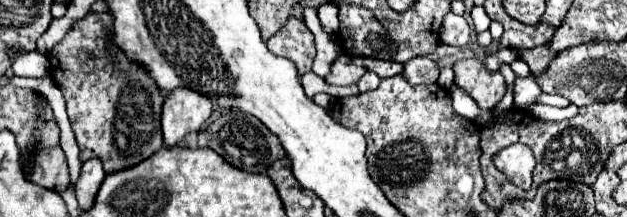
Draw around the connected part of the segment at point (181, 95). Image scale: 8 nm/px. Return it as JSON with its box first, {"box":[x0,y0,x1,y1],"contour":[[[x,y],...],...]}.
{"box":[161,87,211,147],"contour":[[[187,87],[169,91],[161,115],[163,141],[169,147],[177,145],[187,133],[199,131],[201,125],[209,119],[209,115],[211,99],[207,99],[205,95]]]}

